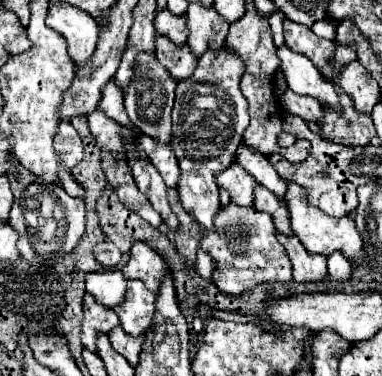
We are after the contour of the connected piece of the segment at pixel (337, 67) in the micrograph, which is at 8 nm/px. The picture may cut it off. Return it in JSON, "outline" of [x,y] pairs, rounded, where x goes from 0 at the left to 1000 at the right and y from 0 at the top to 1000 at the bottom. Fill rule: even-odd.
{"outline":[[[880,122],[880,144],[874,144],[874,154],[869,154],[869,165],[874,165],[874,197],[885,202],[885,191],[890,191],[906,170],[927,165],[927,154],[932,154],[927,128],[916,128],[916,122]]]}

